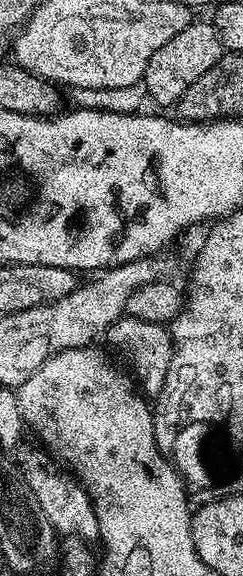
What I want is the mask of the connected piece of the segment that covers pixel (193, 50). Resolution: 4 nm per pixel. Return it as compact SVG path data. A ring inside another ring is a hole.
M211 22L188 24L186 30L174 34L174 38L170 38L162 50L157 50L154 58L150 58L142 81L148 91L148 100L151 103L174 106L182 94L186 94L186 90L190 90L190 86L194 86L194 82L198 82L198 78L202 78L202 74L214 66L214 62L218 62L225 51L224 43L220 41L220 35Z

